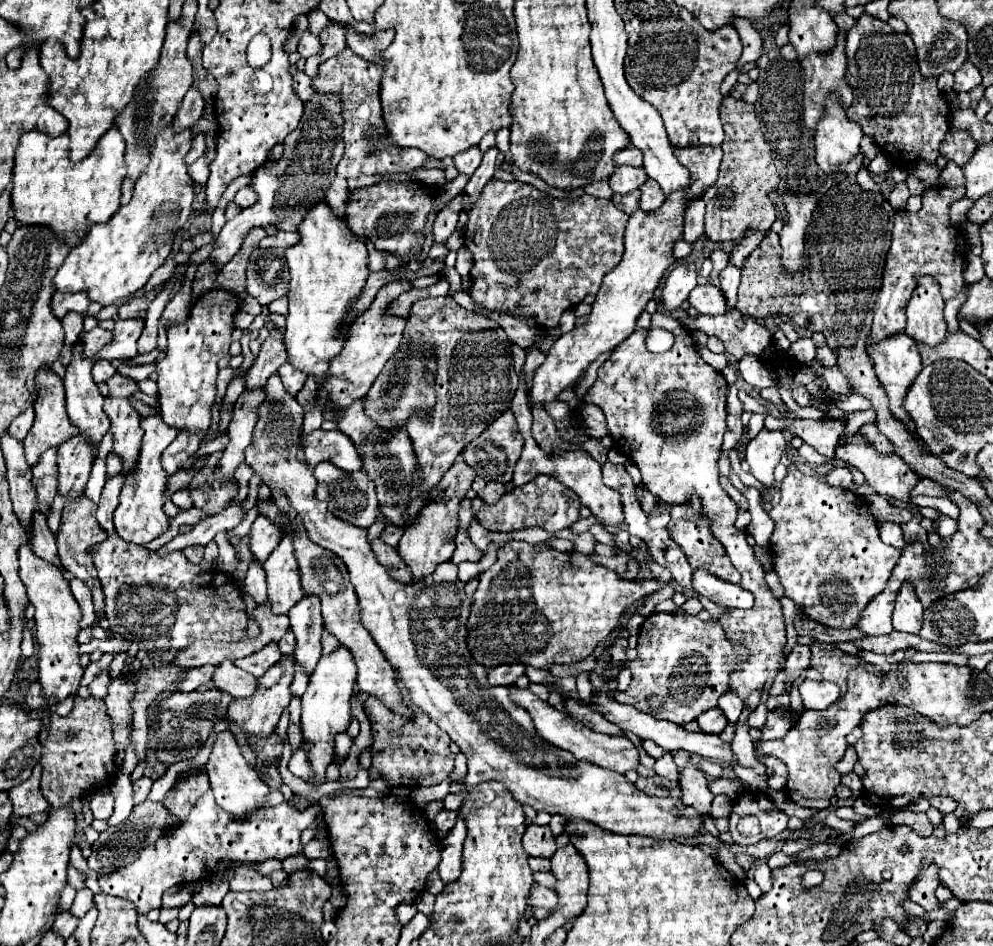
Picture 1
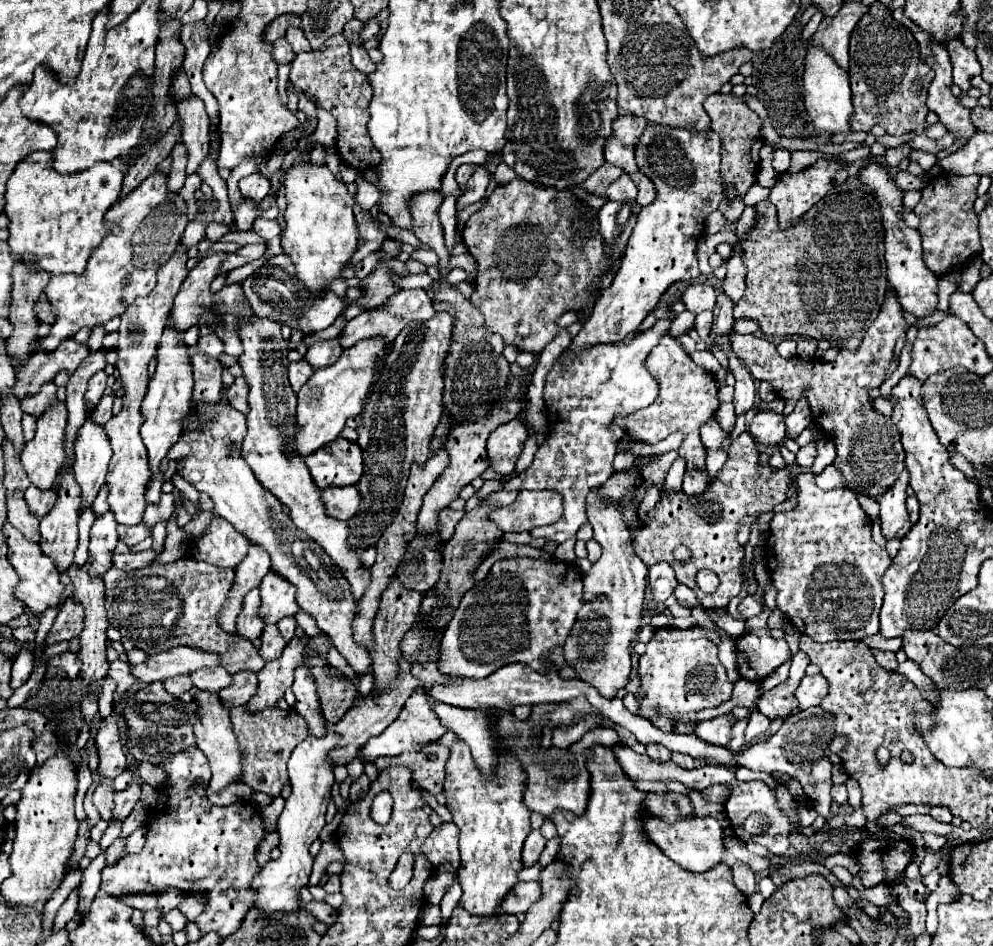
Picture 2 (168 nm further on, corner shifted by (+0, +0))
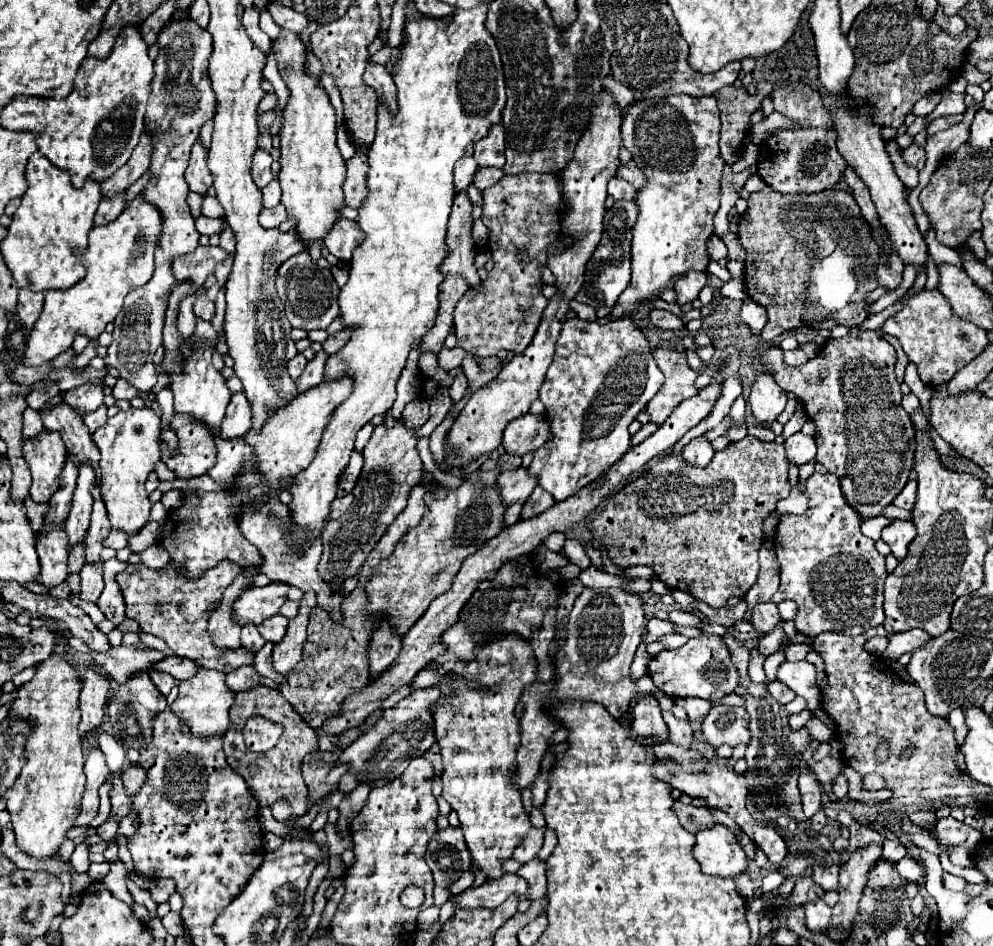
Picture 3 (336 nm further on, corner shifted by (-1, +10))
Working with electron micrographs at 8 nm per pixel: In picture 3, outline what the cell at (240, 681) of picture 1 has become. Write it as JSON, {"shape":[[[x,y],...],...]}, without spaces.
{"shape":[[[165,657],[161,661],[157,661],[157,665],[153,665],[153,669],[149,671],[159,671],[159,673],[167,673],[177,681],[189,679],[193,677],[193,673],[197,673],[197,663],[191,659],[183,659],[183,657]]]}

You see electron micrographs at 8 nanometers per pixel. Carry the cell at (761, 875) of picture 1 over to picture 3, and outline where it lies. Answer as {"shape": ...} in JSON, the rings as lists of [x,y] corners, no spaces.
{"shape":[[[777,871],[765,875],[765,877],[763,877],[763,893],[771,893],[771,891],[775,891],[783,881],[785,881],[785,877],[783,877],[781,873],[777,873]]]}

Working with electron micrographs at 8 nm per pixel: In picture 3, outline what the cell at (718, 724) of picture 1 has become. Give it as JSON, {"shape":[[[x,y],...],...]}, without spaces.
{"shape":[[[715,705],[701,723],[705,739],[717,749],[721,745],[737,747],[749,745],[749,715],[745,707],[731,707],[731,705]]]}

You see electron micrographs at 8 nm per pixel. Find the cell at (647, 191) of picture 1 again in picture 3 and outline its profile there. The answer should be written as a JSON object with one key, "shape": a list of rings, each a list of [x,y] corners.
{"shape":[[[629,161],[629,163],[619,165],[619,169],[617,169],[617,177],[629,181],[635,189],[641,189],[643,183],[645,183],[645,175],[643,175],[641,169],[635,165],[635,161]]]}

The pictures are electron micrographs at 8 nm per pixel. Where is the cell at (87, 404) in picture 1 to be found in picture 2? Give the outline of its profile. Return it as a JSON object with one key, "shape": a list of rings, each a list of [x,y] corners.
{"shape":[[[88,411],[74,441],[74,475],[82,489],[82,509],[92,505],[100,485],[104,483],[110,455],[112,449],[108,435],[104,435],[104,427],[98,425],[92,419],[92,411]]]}

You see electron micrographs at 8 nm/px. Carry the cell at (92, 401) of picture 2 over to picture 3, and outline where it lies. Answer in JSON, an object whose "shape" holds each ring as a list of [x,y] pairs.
{"shape":[[[81,385],[63,395],[63,401],[79,415],[91,413],[103,405],[103,387],[101,385]]]}

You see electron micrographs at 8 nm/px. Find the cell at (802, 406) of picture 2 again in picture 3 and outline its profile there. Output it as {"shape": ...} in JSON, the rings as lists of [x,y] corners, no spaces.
{"shape":[[[795,433],[785,439],[785,455],[787,455],[789,465],[801,467],[801,465],[813,461],[815,453],[817,453],[817,445],[815,445],[815,439],[809,435]]]}

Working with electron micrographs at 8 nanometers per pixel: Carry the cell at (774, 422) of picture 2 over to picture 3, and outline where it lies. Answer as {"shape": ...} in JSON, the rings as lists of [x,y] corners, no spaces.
{"shape":[[[757,373],[751,383],[749,405],[757,423],[775,421],[775,417],[785,409],[787,393],[773,381],[771,373]]]}

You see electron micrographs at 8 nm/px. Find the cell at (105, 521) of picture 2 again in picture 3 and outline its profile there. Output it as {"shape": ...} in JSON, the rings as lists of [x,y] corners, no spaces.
{"shape":[[[99,561],[97,565],[83,565],[79,577],[81,577],[81,599],[83,601],[91,601],[97,603],[101,589],[103,589],[103,575],[101,575],[101,567],[103,561]]]}

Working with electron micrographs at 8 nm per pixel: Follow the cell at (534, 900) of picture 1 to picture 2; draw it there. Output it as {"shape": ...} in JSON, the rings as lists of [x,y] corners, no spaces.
{"shape":[[[520,881],[516,883],[516,887],[508,893],[508,899],[504,899],[502,903],[502,911],[510,913],[510,915],[518,915],[518,913],[526,913],[528,907],[532,907],[532,903],[536,903],[536,899],[540,899],[542,891],[540,891],[540,883],[536,881]]]}

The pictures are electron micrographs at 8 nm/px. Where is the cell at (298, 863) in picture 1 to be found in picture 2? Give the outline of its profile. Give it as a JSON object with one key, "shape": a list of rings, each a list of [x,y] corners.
{"shape":[[[326,727],[322,737],[314,737],[308,733],[304,743],[300,743],[288,761],[288,773],[292,783],[292,795],[286,799],[286,807],[278,819],[278,833],[280,833],[280,859],[266,863],[264,869],[252,879],[252,887],[260,891],[258,899],[254,901],[256,907],[270,915],[274,911],[296,911],[298,909],[298,891],[308,883],[312,861],[314,857],[308,853],[308,847],[314,839],[318,839],[324,823],[326,823],[326,805],[334,785],[334,773],[330,763],[330,753],[336,749],[340,741],[340,733]]]}

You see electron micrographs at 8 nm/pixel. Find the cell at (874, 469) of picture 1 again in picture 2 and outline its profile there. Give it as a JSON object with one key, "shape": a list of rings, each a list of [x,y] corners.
{"shape":[[[902,471],[902,477],[886,489],[876,501],[880,503],[880,523],[882,535],[890,537],[904,537],[910,531],[908,511],[906,511],[906,489],[908,489],[908,471]]]}

